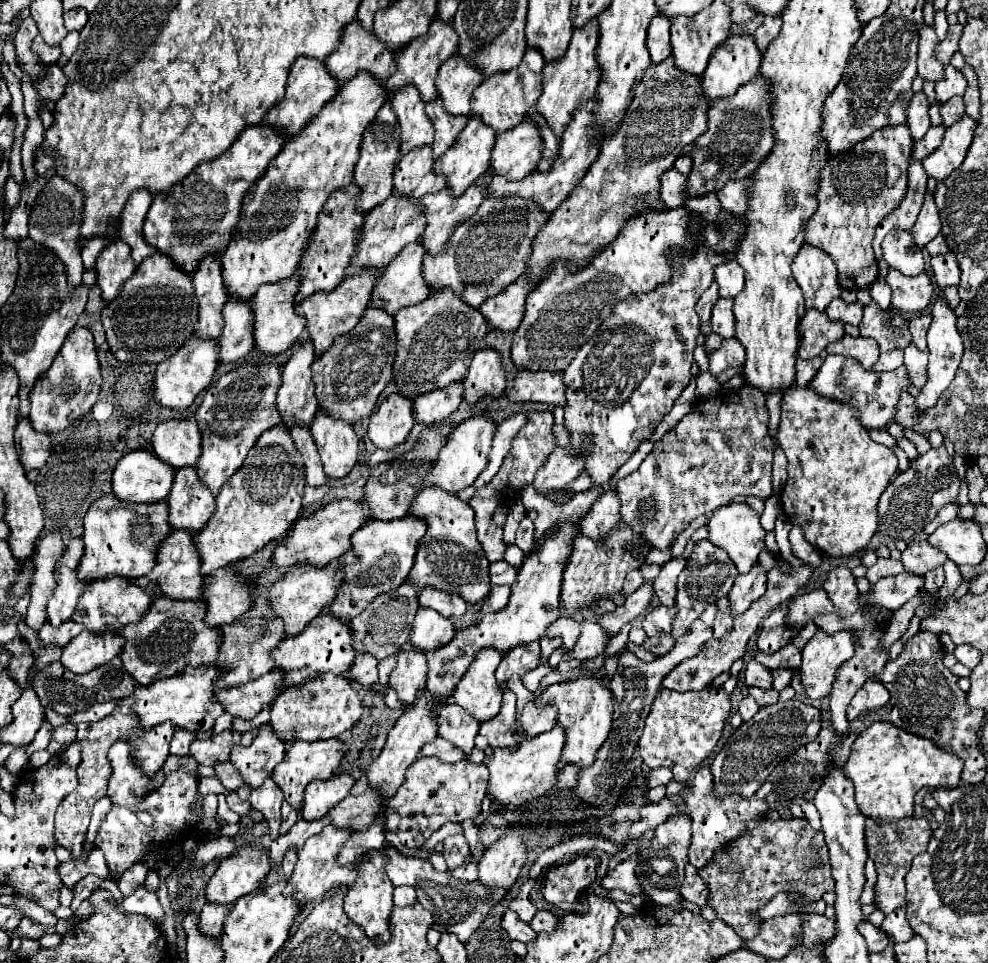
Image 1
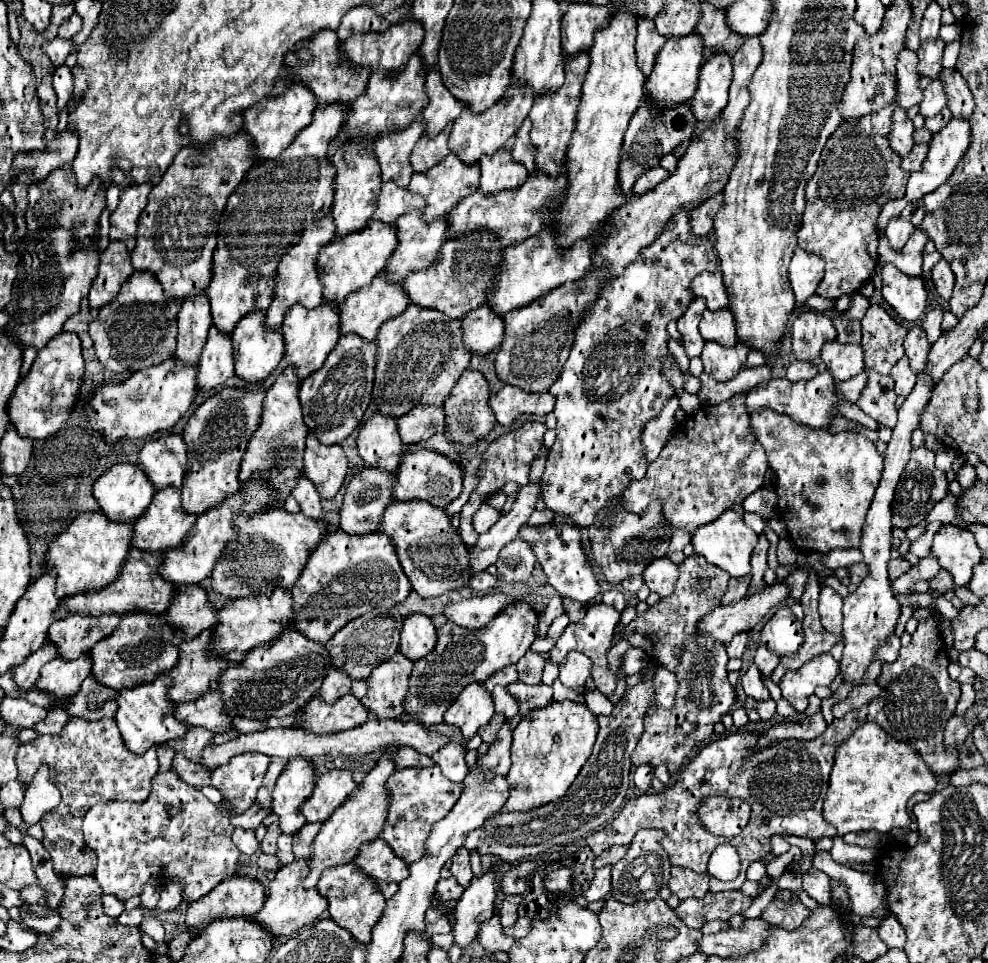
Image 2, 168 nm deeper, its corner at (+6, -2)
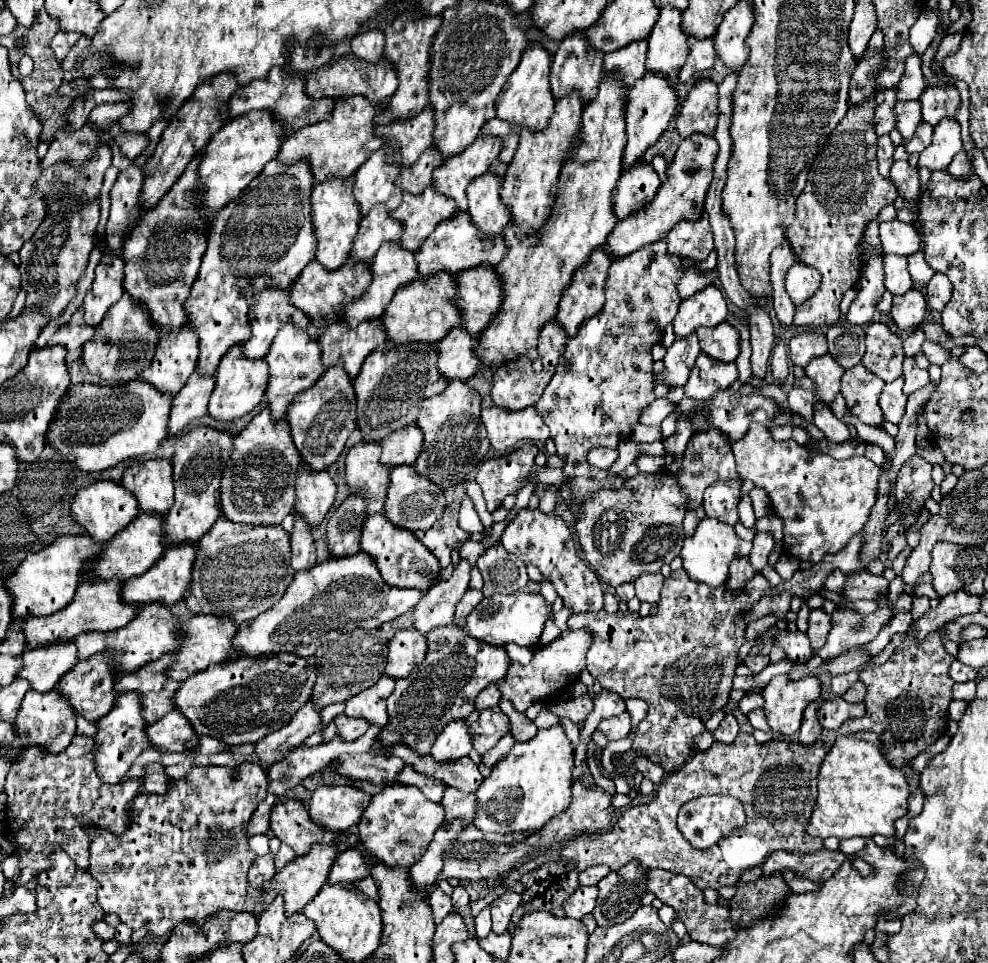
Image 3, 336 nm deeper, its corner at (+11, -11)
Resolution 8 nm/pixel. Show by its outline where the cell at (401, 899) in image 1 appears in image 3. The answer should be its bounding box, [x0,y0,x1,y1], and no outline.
[353,877,379,899]

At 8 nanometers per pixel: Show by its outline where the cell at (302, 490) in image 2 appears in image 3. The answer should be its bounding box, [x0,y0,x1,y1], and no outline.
[291,515,315,571]

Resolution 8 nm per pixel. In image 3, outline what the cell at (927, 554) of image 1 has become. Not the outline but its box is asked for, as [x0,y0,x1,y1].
[843,571,889,601]

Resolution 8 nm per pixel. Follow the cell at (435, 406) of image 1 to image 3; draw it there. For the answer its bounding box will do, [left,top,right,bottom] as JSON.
[381,425,423,467]

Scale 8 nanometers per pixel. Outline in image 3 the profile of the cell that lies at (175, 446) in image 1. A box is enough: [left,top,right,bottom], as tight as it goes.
[121,459,173,517]

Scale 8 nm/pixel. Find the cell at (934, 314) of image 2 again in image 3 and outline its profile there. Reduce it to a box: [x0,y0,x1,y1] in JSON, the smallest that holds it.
[903,329,925,357]

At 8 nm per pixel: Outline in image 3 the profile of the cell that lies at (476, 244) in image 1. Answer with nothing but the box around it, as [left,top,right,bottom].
[381,275,461,349]

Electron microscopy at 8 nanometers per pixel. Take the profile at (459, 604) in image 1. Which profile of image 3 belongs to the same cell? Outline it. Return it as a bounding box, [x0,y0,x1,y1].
[465,593,553,645]

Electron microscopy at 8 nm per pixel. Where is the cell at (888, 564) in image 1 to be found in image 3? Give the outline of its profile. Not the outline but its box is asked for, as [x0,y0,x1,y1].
[823,569,845,593]

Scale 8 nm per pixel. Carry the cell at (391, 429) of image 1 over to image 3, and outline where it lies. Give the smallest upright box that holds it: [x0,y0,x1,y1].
[345,443,389,515]

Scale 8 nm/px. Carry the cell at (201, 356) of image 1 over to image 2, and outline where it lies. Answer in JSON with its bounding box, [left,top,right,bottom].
[88,358,196,442]

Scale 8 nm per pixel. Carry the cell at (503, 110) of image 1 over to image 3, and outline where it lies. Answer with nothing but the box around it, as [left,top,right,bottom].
[433,137,499,217]

